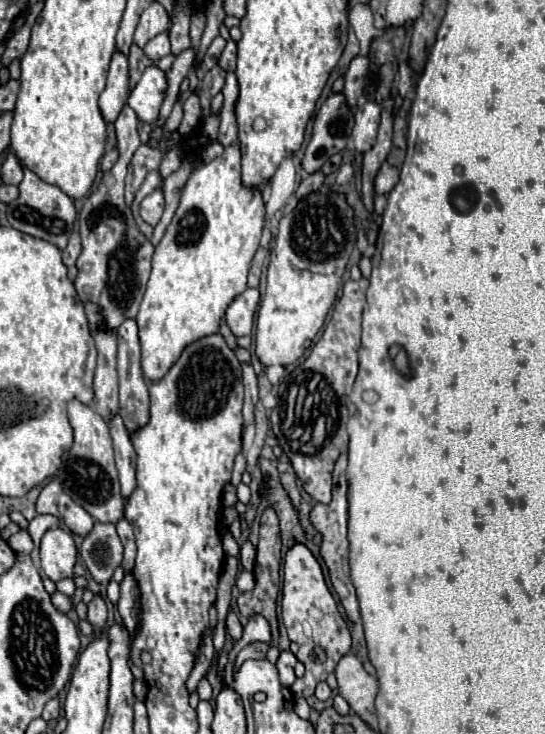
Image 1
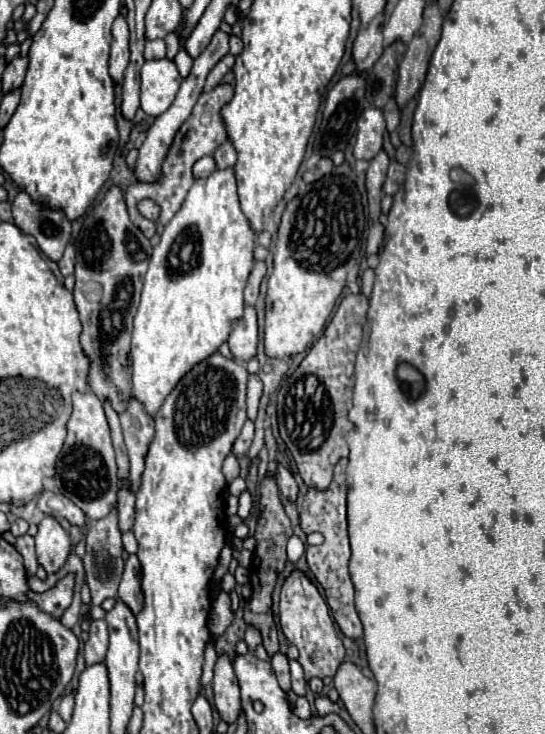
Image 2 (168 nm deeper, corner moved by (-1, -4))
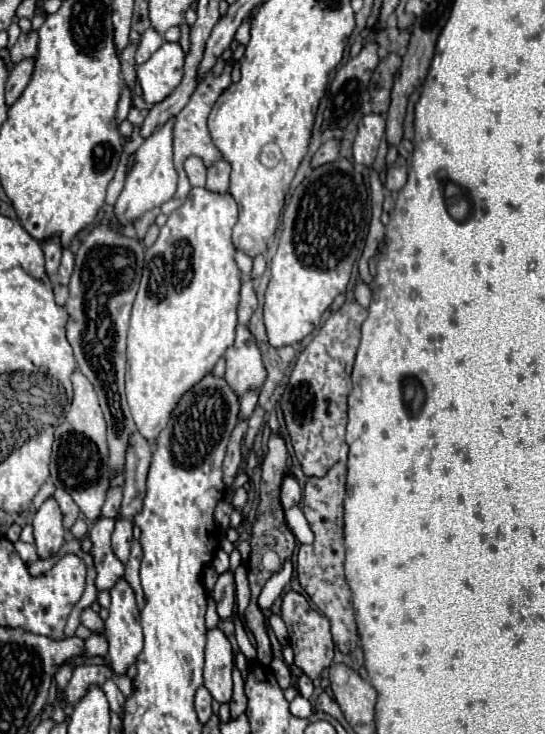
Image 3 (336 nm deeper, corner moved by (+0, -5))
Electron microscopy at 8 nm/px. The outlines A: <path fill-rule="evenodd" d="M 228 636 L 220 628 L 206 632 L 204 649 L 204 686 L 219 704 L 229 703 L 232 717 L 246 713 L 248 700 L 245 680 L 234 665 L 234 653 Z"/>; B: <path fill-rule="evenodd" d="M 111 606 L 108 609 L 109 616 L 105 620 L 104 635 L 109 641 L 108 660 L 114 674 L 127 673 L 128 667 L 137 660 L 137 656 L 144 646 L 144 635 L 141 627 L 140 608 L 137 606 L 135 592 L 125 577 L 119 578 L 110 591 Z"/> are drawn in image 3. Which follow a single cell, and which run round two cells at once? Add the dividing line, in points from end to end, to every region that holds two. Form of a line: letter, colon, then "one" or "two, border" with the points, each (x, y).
A: two, border (235, 666), (231, 670), (232, 688), (229, 702)
B: one

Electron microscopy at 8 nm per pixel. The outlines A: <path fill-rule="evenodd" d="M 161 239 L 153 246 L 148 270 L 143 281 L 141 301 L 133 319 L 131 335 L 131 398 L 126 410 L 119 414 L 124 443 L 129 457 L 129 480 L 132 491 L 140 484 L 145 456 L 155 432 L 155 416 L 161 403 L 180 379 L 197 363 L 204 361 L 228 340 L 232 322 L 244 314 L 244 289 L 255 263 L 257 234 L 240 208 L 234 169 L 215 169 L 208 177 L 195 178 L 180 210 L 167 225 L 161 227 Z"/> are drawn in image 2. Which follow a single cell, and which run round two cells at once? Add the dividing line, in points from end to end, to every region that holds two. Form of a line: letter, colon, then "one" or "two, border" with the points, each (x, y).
A: two, border (132, 396), (135, 396), (143, 404), (144, 408), (153, 415)

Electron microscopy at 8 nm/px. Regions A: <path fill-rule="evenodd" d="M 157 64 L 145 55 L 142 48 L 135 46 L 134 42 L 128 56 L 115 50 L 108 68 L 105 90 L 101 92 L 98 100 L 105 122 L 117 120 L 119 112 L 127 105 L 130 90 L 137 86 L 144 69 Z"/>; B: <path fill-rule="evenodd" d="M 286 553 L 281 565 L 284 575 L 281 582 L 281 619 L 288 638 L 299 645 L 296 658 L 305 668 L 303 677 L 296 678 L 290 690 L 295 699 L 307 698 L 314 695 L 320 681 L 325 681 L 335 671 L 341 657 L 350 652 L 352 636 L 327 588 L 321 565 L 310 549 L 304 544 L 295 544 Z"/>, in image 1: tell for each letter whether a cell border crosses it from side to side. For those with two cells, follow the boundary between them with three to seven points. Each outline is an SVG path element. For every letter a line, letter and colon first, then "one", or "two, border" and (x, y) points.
A: two, border (128, 56), (127, 66), (130, 89)
B: one

